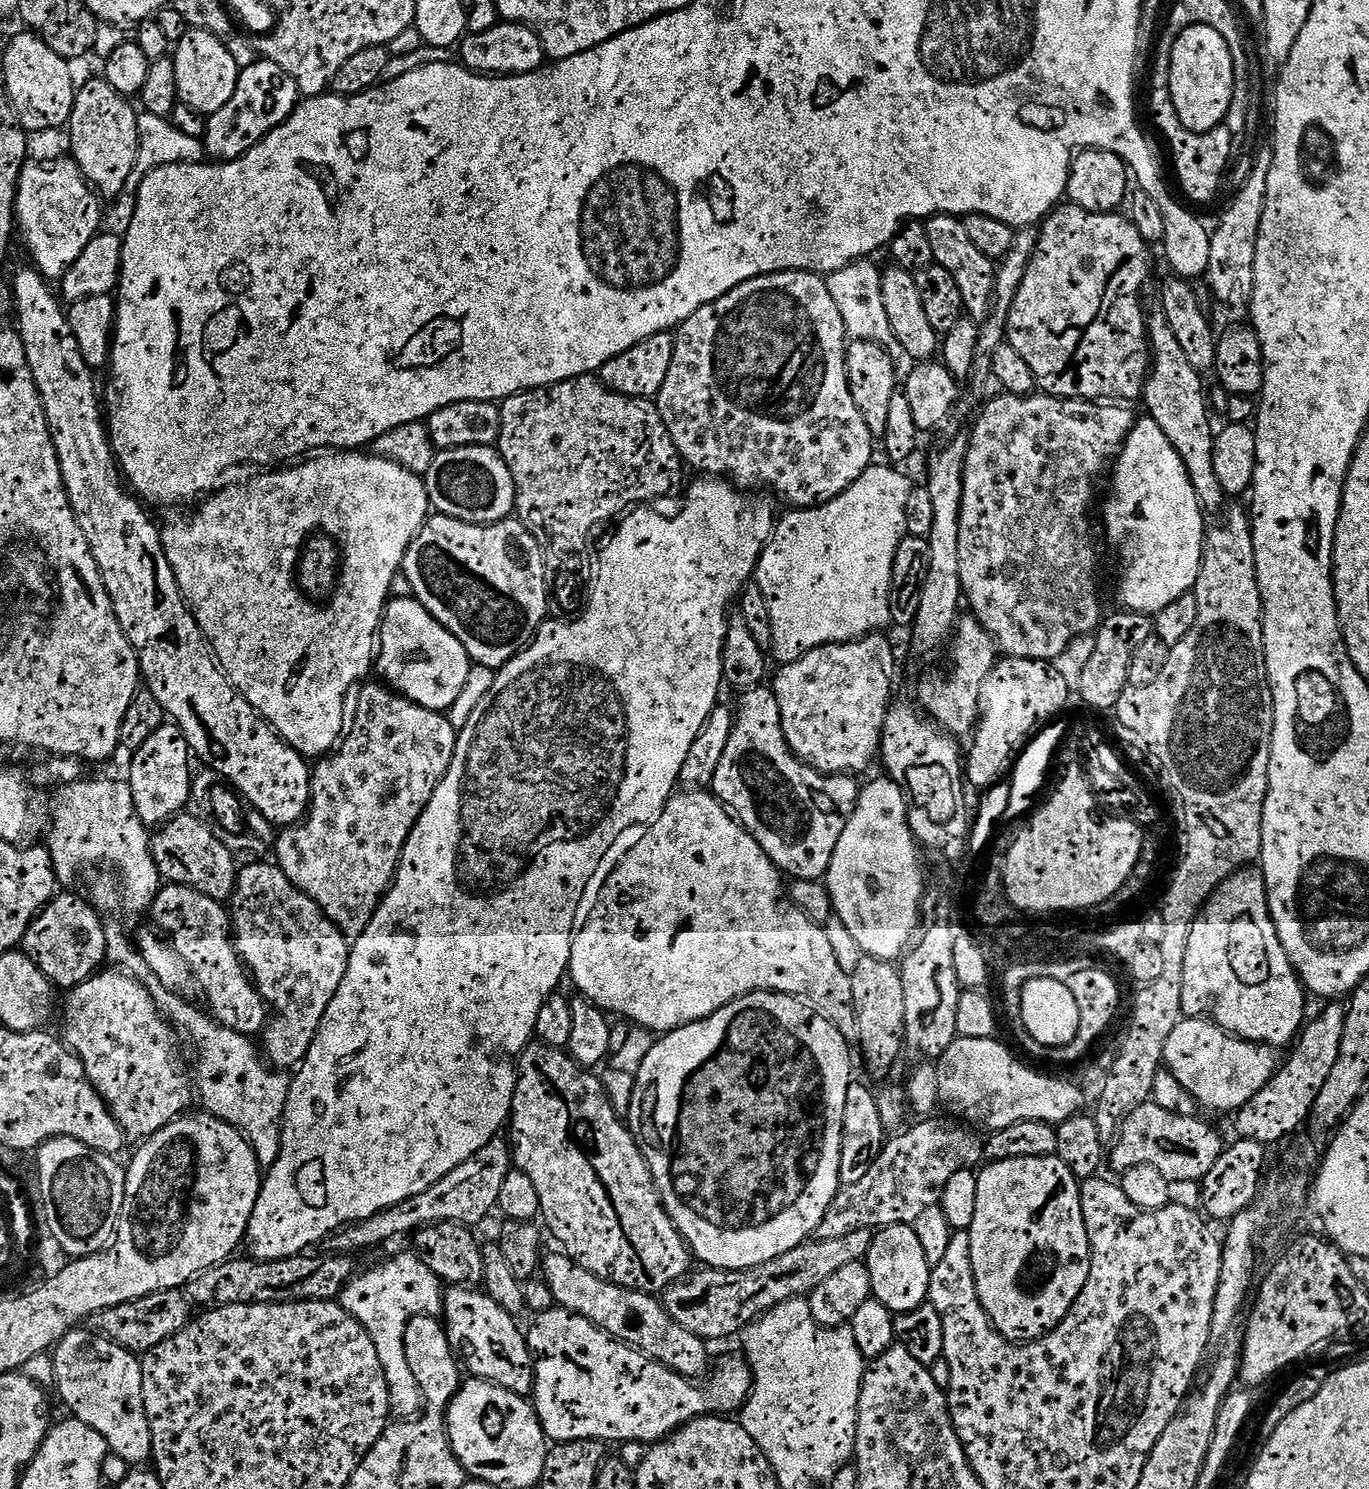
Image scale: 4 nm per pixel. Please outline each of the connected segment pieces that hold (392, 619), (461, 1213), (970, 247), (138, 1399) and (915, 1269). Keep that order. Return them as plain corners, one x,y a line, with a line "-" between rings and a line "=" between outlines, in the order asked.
396,598
389,603
384,613
384,623
380,625
378,637
378,668
384,671
383,679
399,695
412,700
426,710
447,713
467,688
470,672
474,667
468,651
441,624
426,611
423,603
416,598
=
497,1138
490,1141
485,1148
471,1160
467,1160
458,1170
454,1170
439,1184
426,1194
422,1194
417,1200
411,1203
400,1204
396,1208
383,1211
380,1215
366,1220
360,1226
360,1230
368,1234
368,1240
372,1244
380,1242
390,1242
398,1238
402,1238
414,1231
419,1224
460,1224
456,1226
472,1226
468,1224
480,1224
487,1218
491,1212
497,1211
500,1203
500,1195
502,1194
502,1184
506,1182
506,1178
514,1170
514,1152
511,1147
508,1148
503,1144
503,1139
=
932,218
927,221
927,232
930,245
933,247
933,258
937,265
944,267
947,275
962,290
965,313
973,321
981,322
992,312
992,300
997,299
996,274
997,265
970,238
964,220
960,218
=
73,1330
68,1332
64,1339
56,1345
54,1349
54,1357
56,1356
56,1388
60,1391
60,1396
64,1399
64,1404
69,1408
71,1415
75,1419
81,1420
90,1426
94,1430
98,1430
98,1434
104,1436
104,1441
108,1444
108,1451
113,1456
117,1456
127,1463
129,1466
144,1466
152,1460
152,1431
150,1430
150,1422
148,1421
148,1415
146,1414
146,1402
144,1401
144,1373
145,1369
140,1368
137,1353
129,1352
127,1348
121,1346
115,1339
107,1340
104,1336
95,1336
92,1332
80,1332
84,1330
=
898,1225
877,1231
868,1249
866,1263
873,1297
897,1317
913,1314
929,1303
932,1268
926,1262
926,1253
922,1251
922,1242
918,1242
915,1227

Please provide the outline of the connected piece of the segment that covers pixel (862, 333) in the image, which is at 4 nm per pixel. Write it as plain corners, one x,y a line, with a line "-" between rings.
857,262
843,271
835,273
831,281
832,297
838,302
838,310
842,314
844,324
848,327
849,337
857,341
872,341
875,344
883,345
889,355
895,360
895,365
901,373
907,374
912,371
914,361
912,355
902,347
892,333
890,318
886,314
886,302
882,296
880,278
881,269
871,268
871,263

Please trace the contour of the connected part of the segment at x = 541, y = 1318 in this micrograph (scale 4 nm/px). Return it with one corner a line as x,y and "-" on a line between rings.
553,1310
539,1313
535,1320
532,1333
529,1331
526,1336
536,1369
534,1407
542,1430
553,1445
576,1444
579,1440
618,1440
617,1442
632,1441
651,1446
672,1436
677,1429
700,1416
739,1413
752,1395
752,1369
748,1367
747,1359
726,1361
717,1370
716,1377
712,1380
712,1393
707,1396
702,1389
692,1385
695,1383
661,1364
645,1363
645,1368
640,1372
636,1365
637,1353
581,1316

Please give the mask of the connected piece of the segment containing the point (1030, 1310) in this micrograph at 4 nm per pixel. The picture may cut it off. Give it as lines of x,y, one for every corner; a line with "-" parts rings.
1039,1156
1038,1158
1016,1158
1014,1160
998,1160
979,1169
976,1181
978,1182
978,1206
974,1208
974,1222
966,1230
970,1238
970,1258
974,1270
974,1282
978,1290
978,1298
982,1302
982,1310
986,1310
988,1321
995,1328
996,1333
1005,1336
1013,1344
1027,1346
1044,1339
1048,1333
1054,1331
1072,1312
1076,1299
1084,1292
1092,1269
1092,1247
1088,1241
1088,1227
1082,1218
1082,1198
1080,1197
1081,1181
1062,1162
1059,1156

